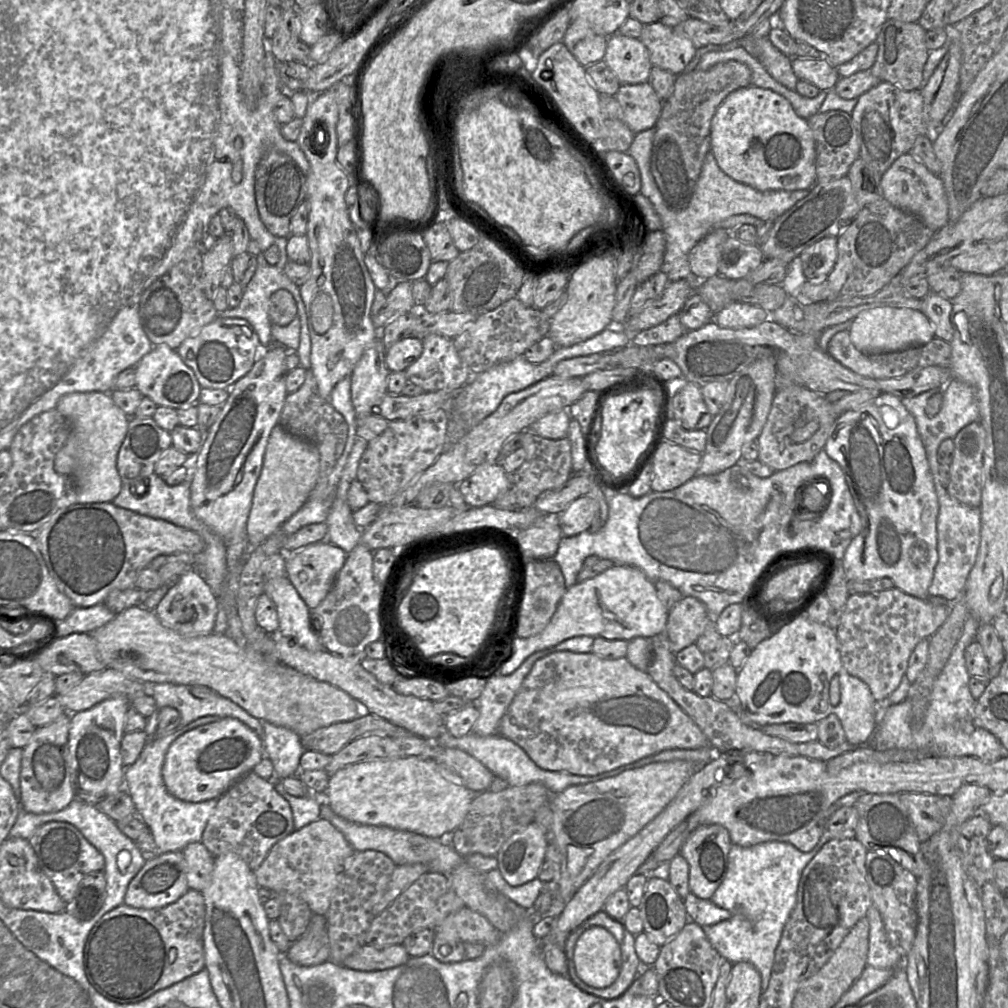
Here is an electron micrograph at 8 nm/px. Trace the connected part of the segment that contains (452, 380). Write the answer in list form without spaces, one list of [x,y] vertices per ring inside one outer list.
[[[429,334],[422,338],[422,345],[420,357],[405,370],[408,382],[422,387],[425,392],[435,392],[460,390],[472,378],[468,367],[457,353],[453,339]]]

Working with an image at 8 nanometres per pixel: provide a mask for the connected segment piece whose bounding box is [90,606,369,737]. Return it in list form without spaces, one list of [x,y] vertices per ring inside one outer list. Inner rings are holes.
[[[132,606],[90,633],[96,642],[100,660],[105,668],[116,669],[126,676],[145,683],[173,683],[186,686],[207,686],[230,699],[250,715],[274,725],[288,728],[298,736],[337,722],[346,722],[369,714],[368,709],[345,691],[278,662],[267,659],[247,646],[238,645],[225,633],[186,637],[165,626],[154,611]]]

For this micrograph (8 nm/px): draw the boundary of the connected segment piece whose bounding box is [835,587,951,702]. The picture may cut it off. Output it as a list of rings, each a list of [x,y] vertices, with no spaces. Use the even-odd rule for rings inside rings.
[[[892,589],[848,597],[835,629],[841,660],[847,672],[865,682],[877,702],[887,700],[899,686],[915,646],[929,639],[948,618],[951,604],[932,604],[928,599]]]

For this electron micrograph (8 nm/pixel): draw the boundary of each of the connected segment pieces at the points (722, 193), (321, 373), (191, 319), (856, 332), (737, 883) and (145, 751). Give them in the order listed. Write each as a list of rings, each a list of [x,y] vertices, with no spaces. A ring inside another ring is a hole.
[[[651,128],[635,134],[627,153],[633,157],[640,172],[640,194],[649,199],[661,220],[661,231],[665,237],[665,251],[660,270],[667,275],[669,281],[688,280],[695,286],[695,291],[696,285],[701,280],[691,272],[690,250],[712,229],[715,229],[720,221],[738,214],[750,214],[761,220],[775,221],[810,192],[810,189],[756,190],[726,175],[718,166],[713,153],[709,151],[705,156],[690,201],[681,210],[670,210],[663,200],[650,170],[654,133],[654,128]]]
[[[332,90],[309,94],[311,101],[296,140],[310,164],[306,191],[306,200],[310,203],[306,233],[311,253],[310,273],[299,289],[305,305],[311,338],[309,370],[317,381],[320,396],[329,400],[334,386],[343,378],[351,376],[364,350],[380,338],[381,330],[374,326],[371,315],[376,287],[365,265],[365,254],[361,250],[345,202],[346,192],[353,179],[342,170],[336,160],[336,125],[339,112],[335,95]],[[319,134],[326,137],[326,143],[322,148],[314,143]],[[319,291],[328,294],[333,303],[332,325],[324,334],[316,333],[312,325],[311,303]]]
[[[201,245],[190,248],[183,259],[156,280],[142,296],[139,317],[146,336],[154,346],[167,345],[177,350],[185,339],[218,317],[218,311],[206,296],[201,280],[204,252]]]
[[[876,307],[861,312],[852,320],[850,338],[854,346],[868,354],[896,352],[928,344],[935,336],[935,327],[920,310]]]
[[[834,803],[825,812],[825,830],[817,845],[809,852],[802,852],[794,845],[781,841],[767,841],[748,847],[731,845],[726,875],[710,899],[718,907],[728,910],[731,916],[727,920],[702,928],[723,960],[732,964],[749,962],[759,971],[762,992],[768,988],[775,950],[796,904],[802,872],[831,839],[827,826],[837,809]]]
[[[213,715],[202,716],[167,735],[149,737],[136,761],[125,767],[125,789],[132,799],[136,814],[152,832],[155,844],[161,853],[182,851],[188,844],[200,842],[208,819],[213,814],[218,801],[218,799],[209,799],[201,802],[187,802],[173,796],[167,790],[162,777],[167,750],[173,741],[186,731],[219,719],[221,718]]]

